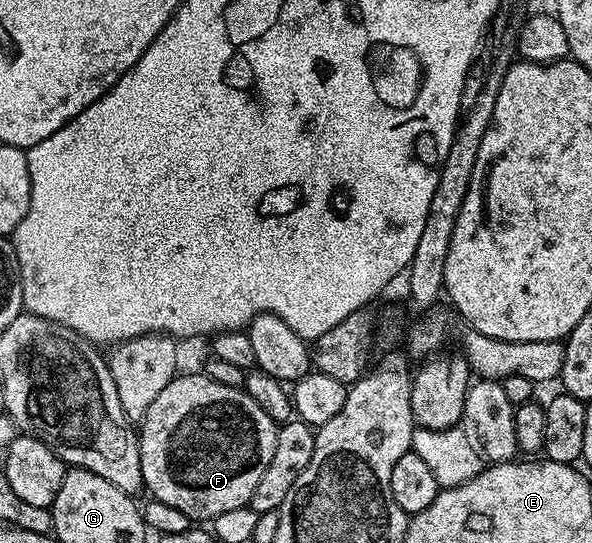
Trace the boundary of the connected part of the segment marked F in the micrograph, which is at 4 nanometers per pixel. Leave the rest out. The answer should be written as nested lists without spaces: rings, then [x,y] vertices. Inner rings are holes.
[[[197,373],[197,375],[180,374],[173,381],[169,381],[169,385],[165,385],[165,389],[161,389],[161,394],[153,400],[153,405],[149,405],[143,422],[137,427],[139,437],[137,466],[143,474],[144,488],[148,492],[151,490],[149,492],[150,498],[165,501],[165,505],[173,505],[173,509],[181,509],[181,513],[185,513],[193,521],[203,521],[199,519],[210,521],[221,517],[221,513],[229,513],[229,509],[241,509],[248,506],[253,497],[253,489],[257,489],[257,484],[261,481],[265,469],[269,469],[269,461],[273,461],[273,453],[277,449],[279,428],[280,424],[275,423],[273,417],[269,417],[269,413],[265,413],[265,409],[261,409],[261,405],[257,405],[257,401],[253,401],[253,397],[249,397],[242,386],[230,387],[227,384],[218,383],[204,373]]]

